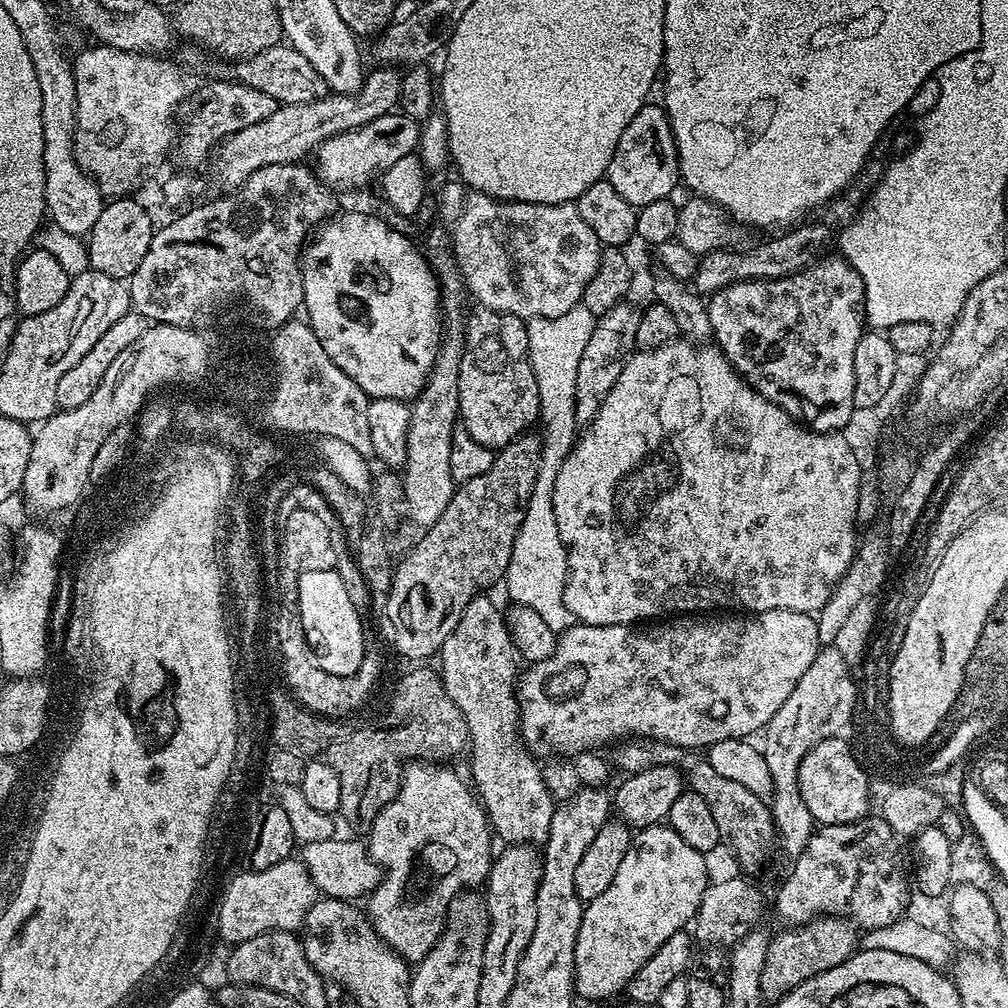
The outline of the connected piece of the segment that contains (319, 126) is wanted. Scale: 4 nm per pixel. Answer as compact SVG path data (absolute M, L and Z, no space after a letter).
M378 66L374 72L369 71L364 78L364 84L355 94L329 94L314 102L298 102L297 104L281 104L276 107L270 118L262 118L262 122L254 122L254 126L246 126L246 130L238 130L234 134L224 137L216 145L210 156L212 164L212 176L220 190L235 190L241 188L262 166L274 166L275 164L299 164L305 159L304 155L315 153L322 142L330 137L343 132L349 132L355 128L361 128L366 122L370 122L379 116L389 115L400 102L400 78L401 73L392 66Z

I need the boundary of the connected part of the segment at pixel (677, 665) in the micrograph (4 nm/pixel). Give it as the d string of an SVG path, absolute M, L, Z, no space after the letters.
M779 608L778 610L770 610L769 612L757 612L755 614L728 614L725 620L708 620L712 618L692 618L689 624L668 624L672 622L660 622L655 626L629 626L627 624L615 624L614 626L590 626L589 624L581 624L579 622L573 623L571 628L568 628L562 633L559 633L556 641L556 650L550 658L545 660L537 660L529 663L528 668L523 669L522 675L518 680L518 699L520 702L520 739L524 741L525 748L537 758L572 758L578 752L590 752L593 750L603 749L603 744L615 745L617 742L623 741L625 738L643 738L646 740L664 740L666 743L676 744L680 748L687 750L704 750L709 745L716 742L721 742L723 739L730 739L732 737L748 738L753 734L751 732L759 733L761 729L768 725L770 718L774 718L774 714L778 714L778 706L782 706L782 702L786 702L786 698L790 698L790 690L794 690L794 686L798 686L798 678L802 678L802 674L806 674L806 670L810 670L810 662L814 662L814 658L820 653L821 646L818 640L818 626L817 621L813 619L807 612L795 612L794 610L786 610Z

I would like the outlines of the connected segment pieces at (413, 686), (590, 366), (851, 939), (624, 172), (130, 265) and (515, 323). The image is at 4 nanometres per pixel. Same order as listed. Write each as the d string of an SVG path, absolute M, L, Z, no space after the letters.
M412 666L408 673L396 684L396 693L392 696L392 710L388 717L386 730L362 732L352 736L352 739L342 737L333 741L329 746L328 765L338 774L338 782L342 789L342 802L339 815L352 828L367 830L371 828L374 818L391 800L396 799L396 793L401 791L400 778L402 767L409 762L448 762L451 756L456 756L460 751L465 751L469 743L468 727L462 710L446 694L444 683L440 680L440 673L435 667Z
M618 303L606 314L598 317L594 334L590 334L590 342L582 353L582 359L578 361L578 386L574 390L577 421L588 422L598 414L606 394L610 394L614 382L618 382L618 374L622 374L626 362L637 351L636 339L641 309L628 303Z
M821 915L805 924L788 926L768 941L766 962L762 966L762 994L765 1001L775 1002L804 980L814 978L826 970L834 970L858 948L858 932L843 916Z
M659 103L644 104L642 110L630 118L626 130L622 130L622 138L618 138L614 158L610 158L606 179L637 210L645 208L650 202L669 199L676 184L678 188L681 183L678 150L668 113Z
M117 197L107 201L91 232L88 235L89 267L96 272L116 279L129 279L141 265L149 250L154 223L147 210L133 197Z
M479 306L467 313L464 353L460 359L458 374L458 406L462 427L474 438L474 442L493 450L502 449L514 442L533 427L532 423L535 425L539 421L538 382L534 378L534 370L528 357L528 325L521 316Z

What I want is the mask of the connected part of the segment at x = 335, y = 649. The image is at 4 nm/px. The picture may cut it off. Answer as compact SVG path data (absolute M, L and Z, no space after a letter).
M326 569L304 576L301 589L301 603L304 607L304 620L302 624L308 628L309 639L320 655L320 664L329 674L349 676L362 666L362 658L366 645L364 622L357 610L354 610L342 579L335 570Z

